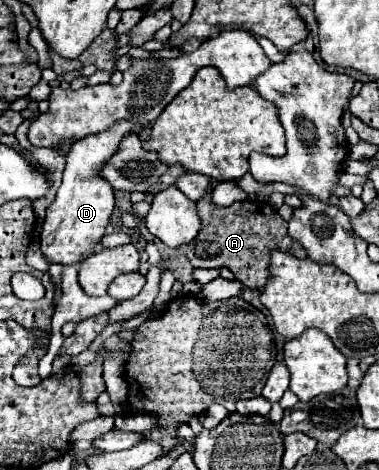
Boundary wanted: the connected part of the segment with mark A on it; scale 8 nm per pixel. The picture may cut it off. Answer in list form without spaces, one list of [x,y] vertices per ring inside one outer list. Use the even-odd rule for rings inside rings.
[[[205,196],[197,202],[203,230],[185,248],[185,254],[195,268],[229,268],[241,284],[249,286],[251,290],[261,290],[269,276],[269,252],[273,248],[291,252],[299,258],[307,256],[307,250],[289,236],[287,222],[269,202],[245,200],[235,202],[229,208],[215,208],[211,212],[209,206],[211,196]]]

